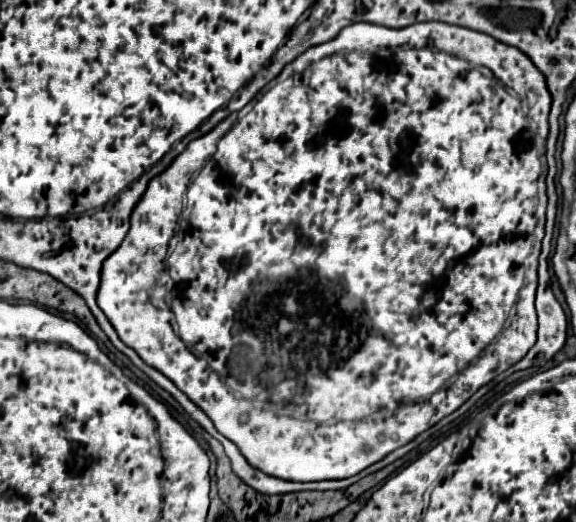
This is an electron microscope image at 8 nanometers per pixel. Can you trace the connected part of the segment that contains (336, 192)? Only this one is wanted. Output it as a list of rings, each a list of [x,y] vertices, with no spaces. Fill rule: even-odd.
[[[356,22],[346,26],[334,40],[312,46],[293,62],[294,74],[272,88],[268,86],[268,90],[264,88],[254,98],[248,114],[230,114],[214,130],[192,140],[162,174],[150,180],[144,200],[136,204],[130,216],[130,232],[126,234],[126,240],[120,244],[118,252],[110,254],[106,264],[102,264],[96,300],[120,340],[136,350],[146,364],[160,370],[164,376],[170,376],[170,380],[174,380],[198,408],[204,408],[216,430],[232,440],[254,468],[292,482],[340,480],[362,472],[396,448],[412,442],[418,434],[458,410],[478,388],[522,360],[534,346],[538,336],[538,316],[534,308],[538,288],[536,276],[548,204],[545,152],[552,96],[546,88],[546,76],[534,68],[532,60],[522,50],[510,48],[492,36],[442,22],[422,22],[396,30]],[[176,224],[180,226],[178,244],[170,254],[166,275],[166,252]],[[171,291],[172,300],[178,300],[184,306],[184,318],[176,316],[172,310],[172,300],[168,298]],[[236,344],[244,346],[240,358],[234,350]]]

